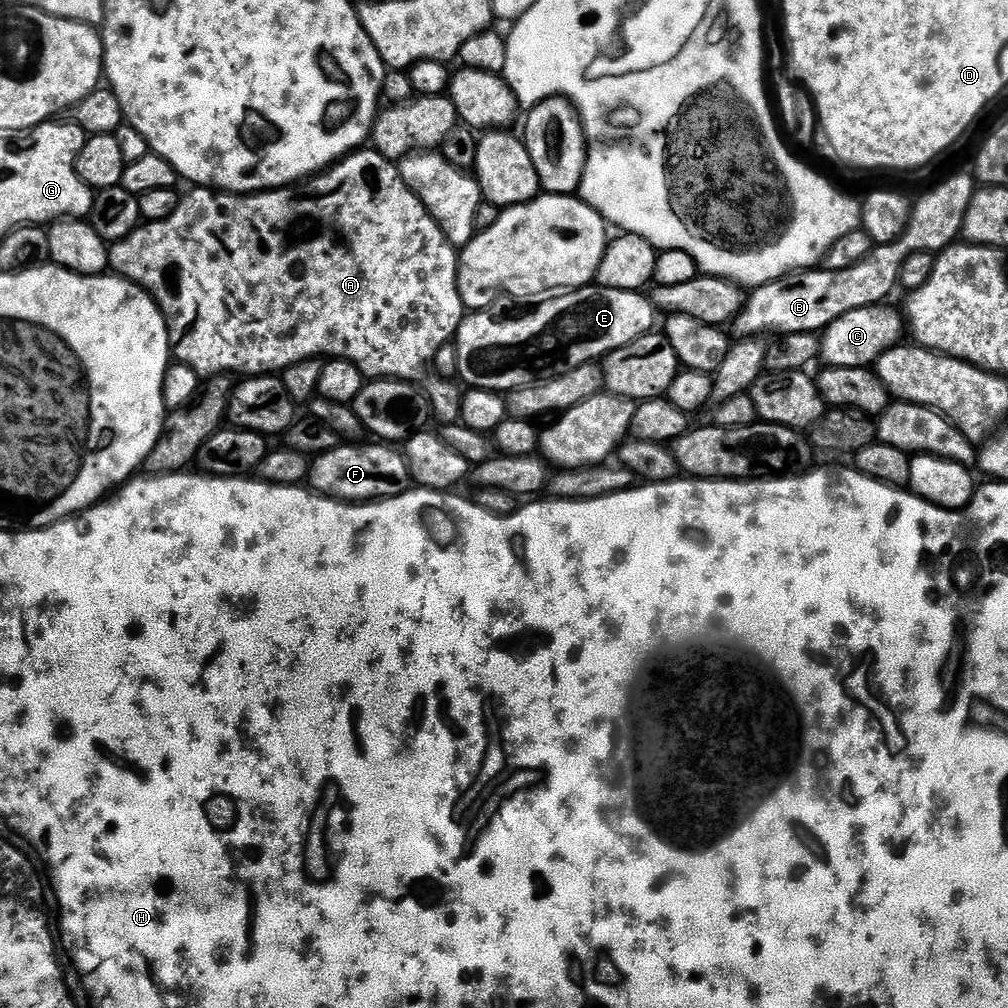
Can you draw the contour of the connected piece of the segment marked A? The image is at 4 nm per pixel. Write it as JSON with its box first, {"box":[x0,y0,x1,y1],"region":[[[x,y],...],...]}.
{"box":[108,150,466,382],"region":[[[375,150],[357,151],[355,154],[349,155],[347,158],[331,165],[327,170],[303,181],[295,186],[286,188],[273,188],[267,192],[258,192],[255,194],[229,194],[219,190],[210,188],[202,188],[199,186],[191,189],[189,196],[185,195],[181,199],[180,204],[174,210],[174,214],[170,214],[170,218],[165,220],[153,220],[151,222],[141,223],[132,231],[125,240],[115,241],[108,249],[108,262],[111,271],[117,276],[124,277],[131,284],[137,284],[139,288],[143,288],[145,292],[152,295],[156,305],[160,308],[160,312],[164,316],[164,321],[168,327],[168,346],[171,355],[177,361],[186,366],[190,366],[190,370],[194,370],[201,378],[211,378],[221,374],[233,374],[232,372],[244,372],[245,377],[263,376],[265,374],[280,374],[285,368],[294,366],[303,360],[314,360],[317,358],[335,358],[337,360],[349,360],[354,362],[354,366],[358,366],[358,370],[366,378],[387,378],[389,380],[407,380],[409,382],[420,382],[427,372],[433,367],[436,355],[441,346],[449,343],[455,337],[456,331],[466,319],[466,309],[460,291],[456,285],[456,269],[458,267],[458,252],[453,248],[450,241],[444,237],[442,230],[434,222],[434,218],[430,218],[430,214],[426,210],[426,206],[422,206],[422,202],[418,202],[418,198],[408,189],[406,182],[402,182],[400,177],[400,169],[391,160],[387,160],[381,152]]]}

